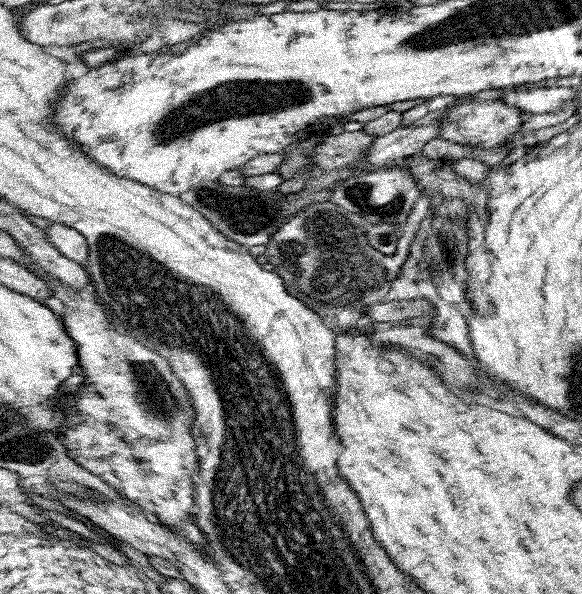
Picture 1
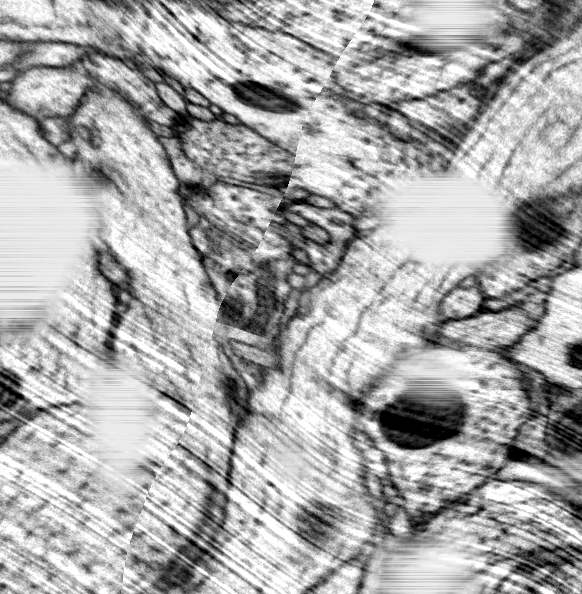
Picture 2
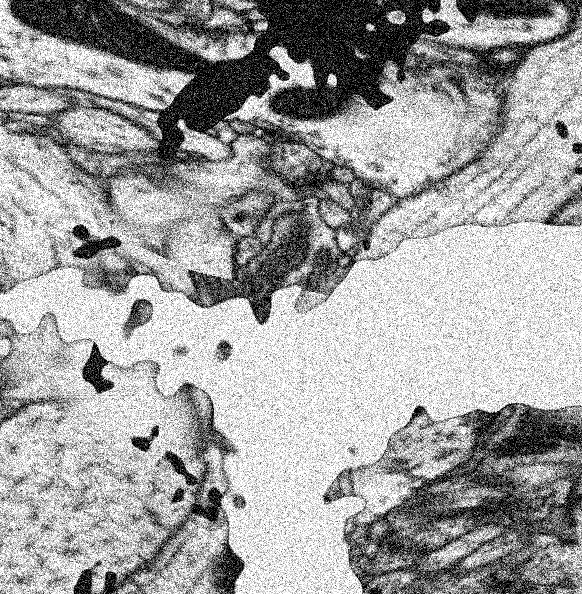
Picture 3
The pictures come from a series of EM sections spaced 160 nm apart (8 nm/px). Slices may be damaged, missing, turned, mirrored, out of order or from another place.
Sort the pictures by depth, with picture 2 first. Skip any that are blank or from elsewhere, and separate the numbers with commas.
2, 3, 1

